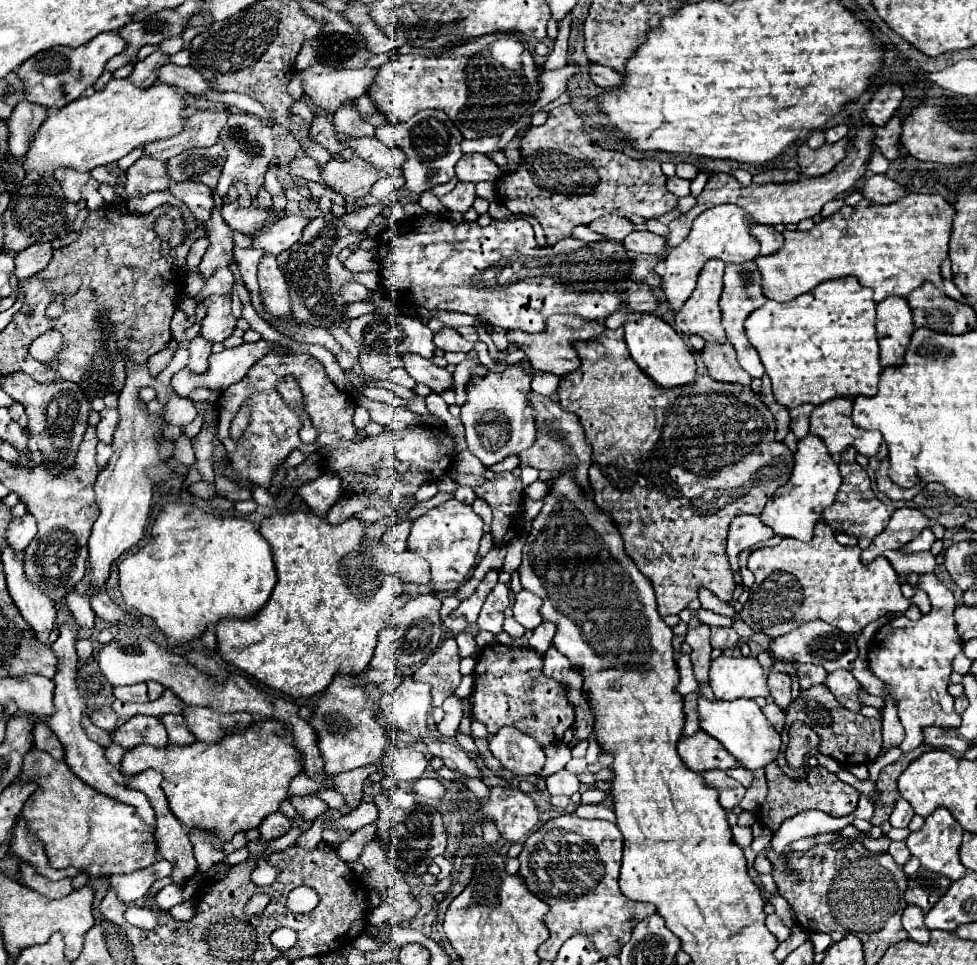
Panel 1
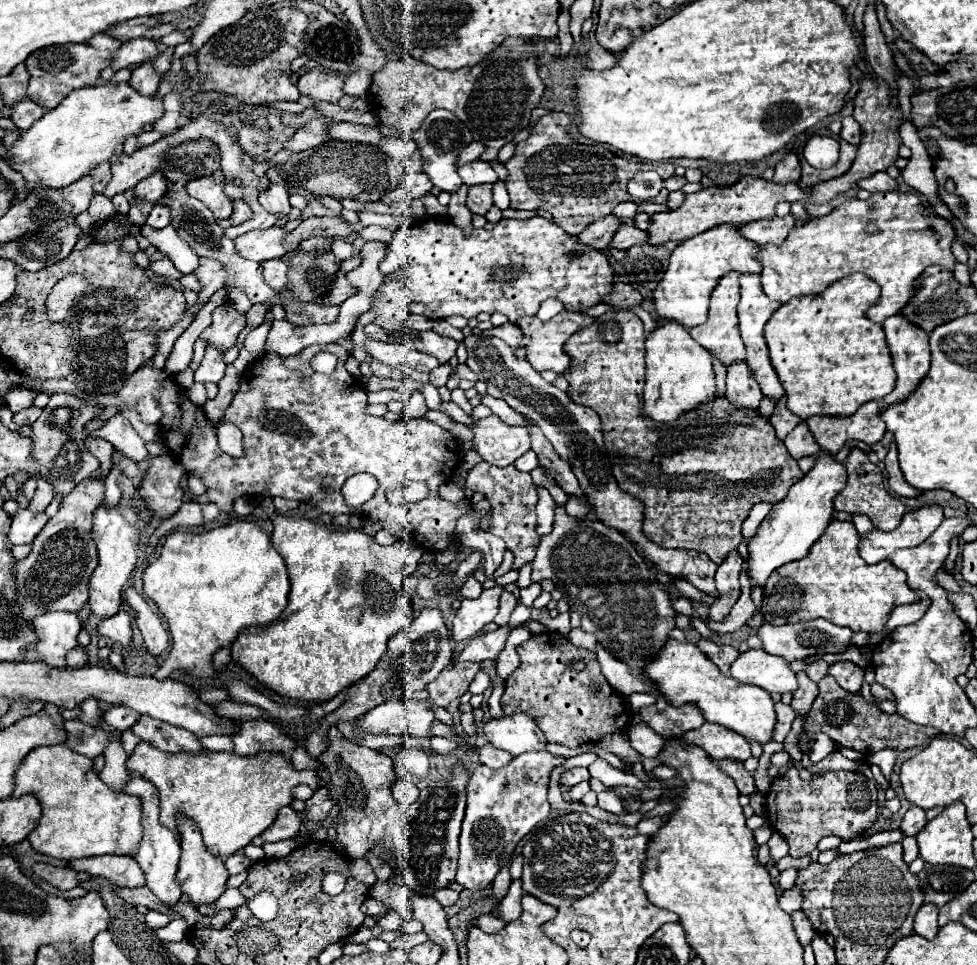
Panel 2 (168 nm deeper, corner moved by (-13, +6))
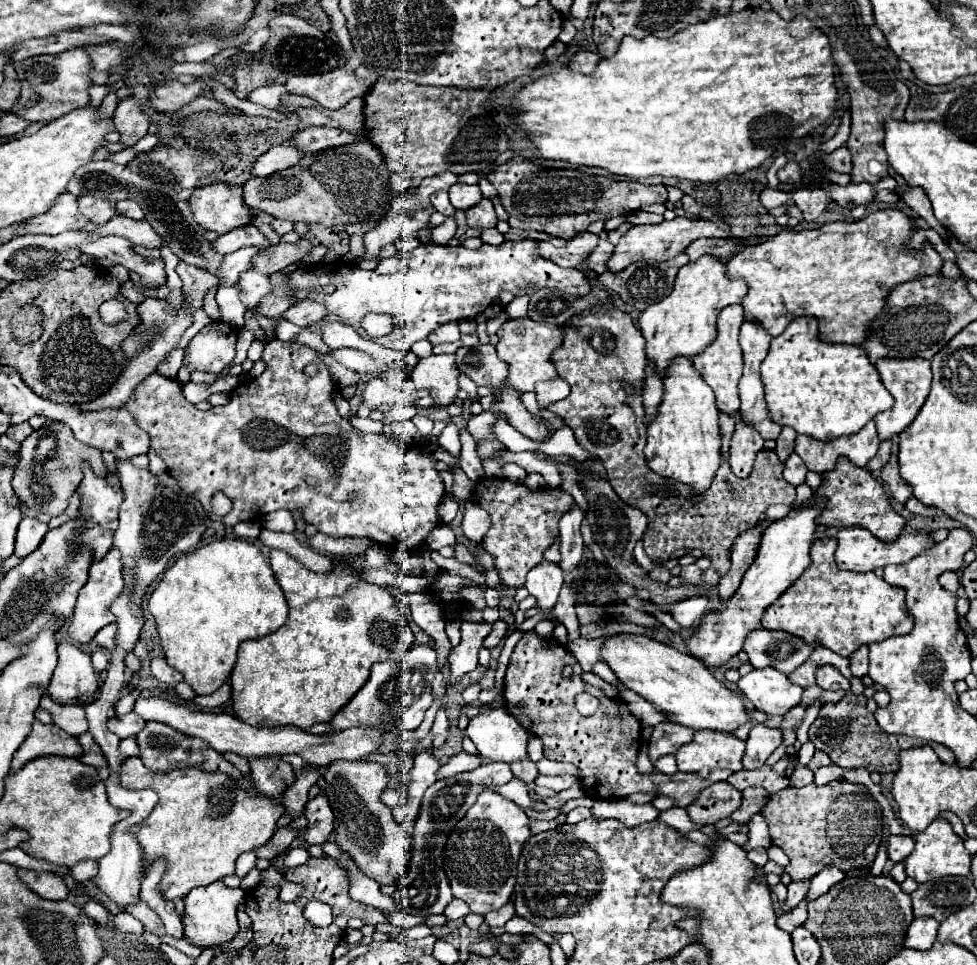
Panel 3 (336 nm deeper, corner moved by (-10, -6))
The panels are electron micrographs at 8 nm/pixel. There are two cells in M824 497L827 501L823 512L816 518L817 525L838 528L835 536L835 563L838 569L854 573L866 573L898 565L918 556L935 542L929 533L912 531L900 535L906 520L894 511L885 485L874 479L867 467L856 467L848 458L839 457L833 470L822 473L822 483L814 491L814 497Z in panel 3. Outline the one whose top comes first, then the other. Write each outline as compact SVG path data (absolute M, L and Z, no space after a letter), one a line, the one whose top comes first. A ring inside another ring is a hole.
M839 457L833 470L822 473L822 483L814 491L814 497L824 497L827 501L823 512L816 518L817 525L846 528L861 526L883 542L893 542L898 539L906 520L894 511L891 498L885 485L874 479L867 467L856 467L848 458Z
M849 526L839 529L839 531L835 536L837 540L835 563L838 569L854 573L873 572L888 565L908 562L935 544L931 535L923 531L912 531L909 534L900 535L898 539L890 543L879 540L861 526Z

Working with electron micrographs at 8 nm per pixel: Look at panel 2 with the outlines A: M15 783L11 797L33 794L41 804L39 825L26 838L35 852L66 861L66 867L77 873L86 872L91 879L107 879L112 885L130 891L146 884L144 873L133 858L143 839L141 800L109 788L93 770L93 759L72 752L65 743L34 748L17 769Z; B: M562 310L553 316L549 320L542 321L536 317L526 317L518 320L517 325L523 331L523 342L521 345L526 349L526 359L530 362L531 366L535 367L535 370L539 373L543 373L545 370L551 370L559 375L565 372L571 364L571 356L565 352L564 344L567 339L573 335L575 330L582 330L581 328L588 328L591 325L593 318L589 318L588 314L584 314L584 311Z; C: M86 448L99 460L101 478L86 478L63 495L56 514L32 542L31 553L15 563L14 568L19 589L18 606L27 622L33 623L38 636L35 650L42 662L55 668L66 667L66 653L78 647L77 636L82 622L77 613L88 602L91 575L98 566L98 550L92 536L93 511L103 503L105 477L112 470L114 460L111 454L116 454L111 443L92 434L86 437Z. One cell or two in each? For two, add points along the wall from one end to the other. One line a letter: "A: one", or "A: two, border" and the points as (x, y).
A: two, border (132, 855), (104, 854), (76, 857), (66, 862)
B: one
C: two, border (76, 613), (65, 610), (45, 611), (41, 612), (32, 622)

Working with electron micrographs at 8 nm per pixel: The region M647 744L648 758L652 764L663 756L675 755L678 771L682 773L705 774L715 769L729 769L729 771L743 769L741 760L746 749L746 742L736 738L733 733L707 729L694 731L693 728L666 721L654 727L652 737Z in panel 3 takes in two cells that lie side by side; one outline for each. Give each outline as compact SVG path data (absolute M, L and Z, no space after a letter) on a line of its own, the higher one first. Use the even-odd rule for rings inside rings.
M661 722L654 727L648 741L648 758L652 764L663 756L676 755L680 747L694 739L695 731L675 722Z
M697 730L694 739L676 753L678 771L682 773L705 774L710 770L743 769L742 755L746 742L736 738L733 733L712 730Z

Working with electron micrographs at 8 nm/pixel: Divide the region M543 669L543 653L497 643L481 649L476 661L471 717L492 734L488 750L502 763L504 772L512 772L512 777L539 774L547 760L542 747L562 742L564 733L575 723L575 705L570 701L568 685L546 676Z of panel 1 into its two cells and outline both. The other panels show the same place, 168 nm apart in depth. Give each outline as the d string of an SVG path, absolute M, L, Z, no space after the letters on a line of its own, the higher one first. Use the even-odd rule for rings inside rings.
M490 644L481 649L474 670L471 717L479 720L487 733L496 734L502 726L513 725L535 738L543 747L559 744L564 733L573 728L576 713L566 683L544 674L543 653L529 647L510 648Z
M513 725L502 726L488 742L488 750L502 763L504 772L510 770L510 776L518 778L541 772L547 760L542 747L535 738Z

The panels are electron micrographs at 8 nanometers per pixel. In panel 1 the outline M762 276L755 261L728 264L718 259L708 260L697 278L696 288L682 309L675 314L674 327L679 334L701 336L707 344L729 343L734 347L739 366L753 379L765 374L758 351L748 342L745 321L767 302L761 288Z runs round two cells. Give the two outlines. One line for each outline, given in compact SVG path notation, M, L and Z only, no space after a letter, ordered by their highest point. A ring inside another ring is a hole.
M712 259L700 271L697 278L696 288L682 309L675 314L674 327L679 334L701 336L707 344L723 344L726 342L726 334L722 325L722 313L719 306L722 289L724 286L723 275L726 263L722 260Z
M746 261L739 264L728 264L723 275L724 286L722 289L719 306L722 313L722 325L725 330L727 343L734 347L737 354L739 366L750 374L753 379L760 378L765 374L764 365L760 361L758 351L748 342L745 331L745 321L757 308L767 302L766 296L762 292L762 276L756 266L755 261Z

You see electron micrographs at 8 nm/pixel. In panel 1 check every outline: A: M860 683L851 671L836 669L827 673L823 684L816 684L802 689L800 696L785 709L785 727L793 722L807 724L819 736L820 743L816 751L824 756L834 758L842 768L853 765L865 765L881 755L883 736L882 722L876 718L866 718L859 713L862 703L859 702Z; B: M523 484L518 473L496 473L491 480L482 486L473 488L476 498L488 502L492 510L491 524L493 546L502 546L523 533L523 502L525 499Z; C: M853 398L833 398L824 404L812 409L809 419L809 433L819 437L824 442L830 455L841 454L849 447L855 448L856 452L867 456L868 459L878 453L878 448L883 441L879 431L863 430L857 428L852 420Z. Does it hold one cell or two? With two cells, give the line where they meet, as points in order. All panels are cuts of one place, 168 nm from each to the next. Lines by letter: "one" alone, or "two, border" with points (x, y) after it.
A: two, border (824, 683), (827, 689), (846, 708), (858, 713)
B: one
C: one

